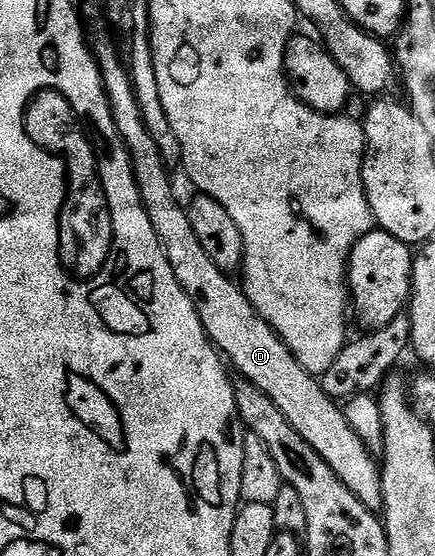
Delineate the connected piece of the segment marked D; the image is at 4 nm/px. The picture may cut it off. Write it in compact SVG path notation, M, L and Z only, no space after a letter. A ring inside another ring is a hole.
M105 31L99 32L94 39L92 36L91 50L103 77L115 129L119 129L119 137L123 137L125 148L129 151L139 197L147 209L147 217L151 217L151 229L155 229L159 237L163 253L171 265L171 273L175 273L175 281L179 281L195 305L210 343L223 353L232 370L236 374L238 371L244 382L254 383L263 389L267 397L271 397L271 401L275 401L275 405L279 405L283 417L291 421L291 429L295 429L295 433L299 433L299 437L303 437L303 441L307 441L307 445L311 445L311 449L315 449L315 453L319 453L319 457L331 465L331 473L335 473L335 477L339 477L339 481L343 481L343 485L347 485L347 489L351 489L351 493L355 493L355 497L359 497L367 509L380 512L383 508L383 489L381 469L374 452L369 451L359 433L351 429L351 421L347 421L342 404L323 390L320 378L303 369L271 324L259 317L246 297L242 284L221 271L219 265L207 257L203 244L199 242L199 233L195 233L195 228L191 226L186 204L177 200L173 175L165 166L159 146L155 145L154 138L144 125L130 68L124 58L121 60L112 37Z

